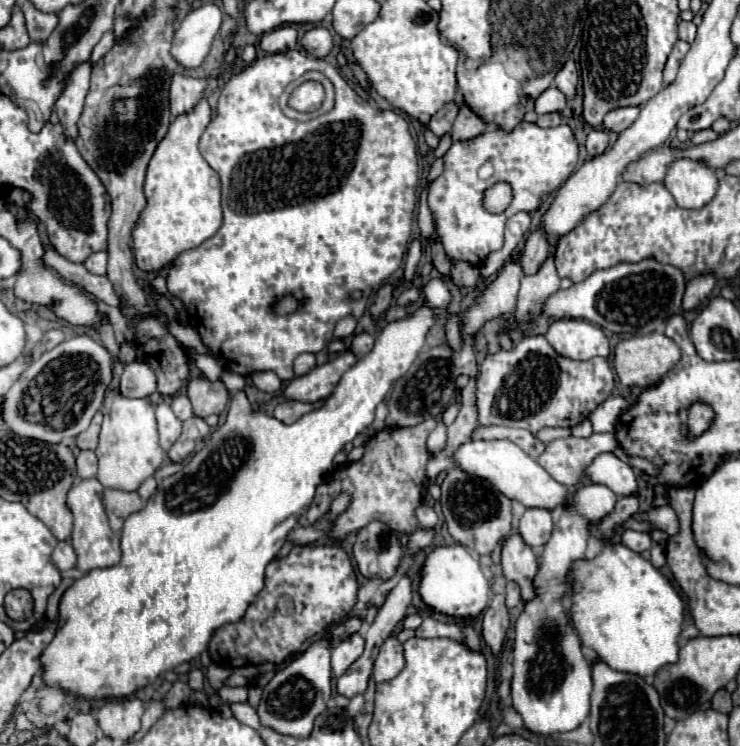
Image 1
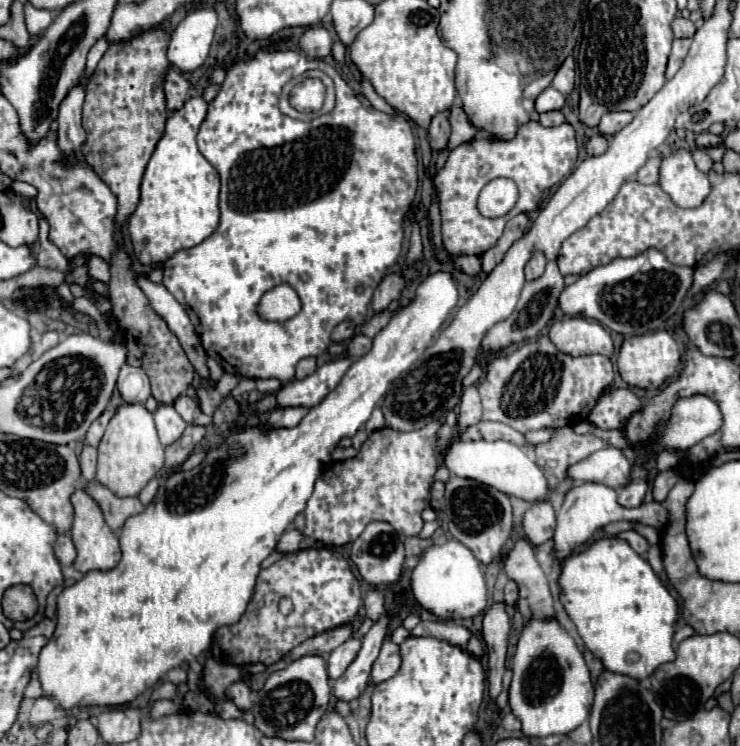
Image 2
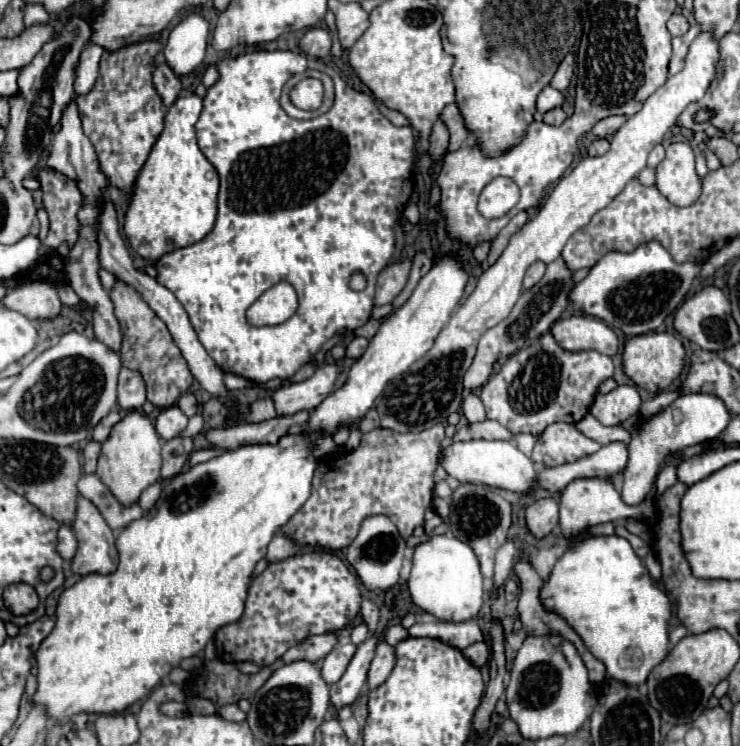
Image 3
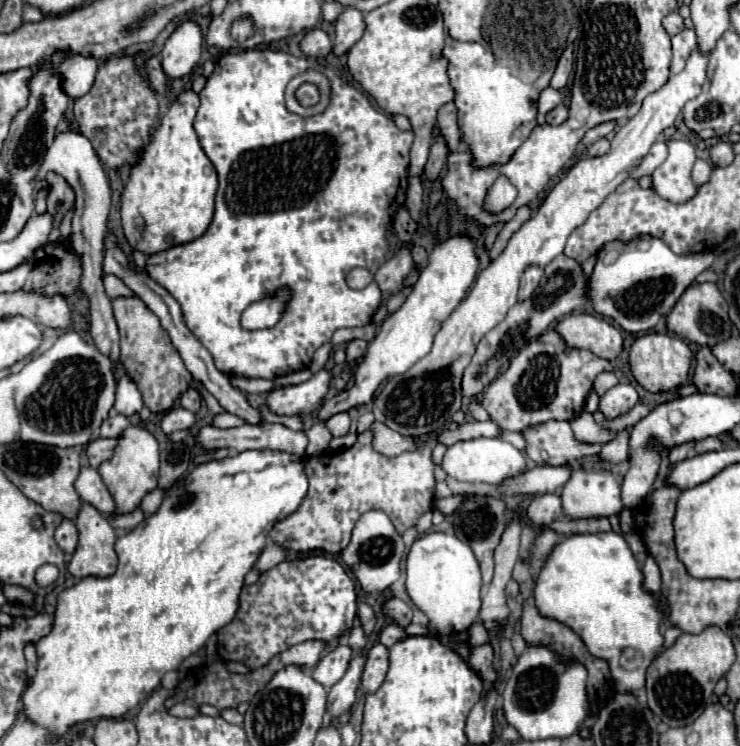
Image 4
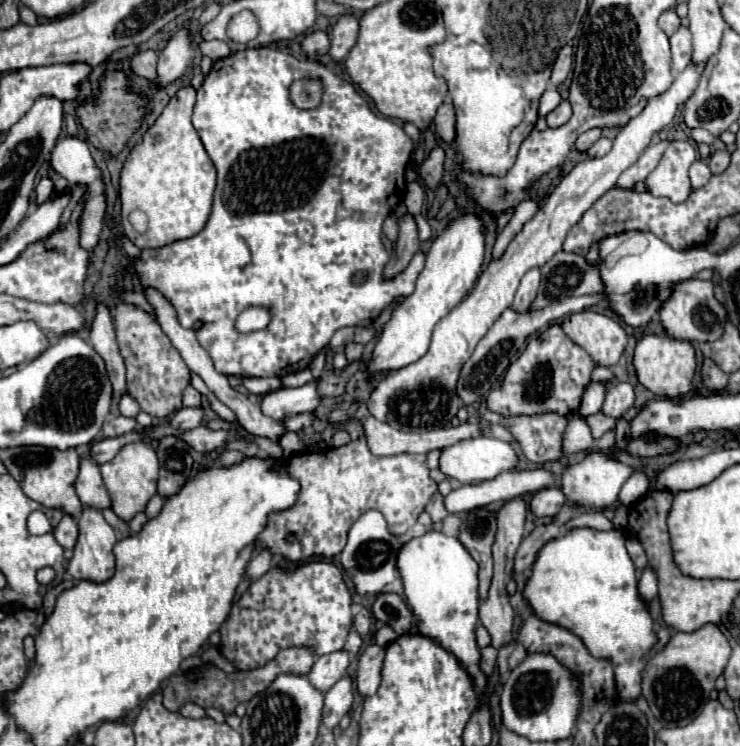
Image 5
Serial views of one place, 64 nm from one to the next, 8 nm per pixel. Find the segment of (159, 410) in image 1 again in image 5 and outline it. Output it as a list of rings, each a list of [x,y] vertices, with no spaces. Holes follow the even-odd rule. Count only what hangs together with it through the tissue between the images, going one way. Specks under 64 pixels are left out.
[[[180,408],[178,412],[172,414],[170,424],[180,430],[192,430],[202,424],[202,416],[204,416],[202,408]]]

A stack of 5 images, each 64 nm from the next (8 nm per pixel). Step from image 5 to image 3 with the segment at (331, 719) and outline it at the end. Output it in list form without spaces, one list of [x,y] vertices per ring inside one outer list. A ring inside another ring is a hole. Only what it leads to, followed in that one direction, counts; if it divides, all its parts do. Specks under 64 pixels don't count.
[[[368,636],[358,646],[358,650],[356,650],[352,662],[348,664],[344,676],[336,684],[330,686],[330,700],[336,708],[352,704],[358,698],[362,686],[368,680],[368,668],[370,668],[372,656],[376,656],[376,644],[378,644],[378,638]]]

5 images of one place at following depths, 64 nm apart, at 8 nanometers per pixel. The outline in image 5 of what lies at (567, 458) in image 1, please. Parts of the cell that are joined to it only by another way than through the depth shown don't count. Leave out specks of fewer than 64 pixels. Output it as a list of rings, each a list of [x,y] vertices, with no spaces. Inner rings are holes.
[[[486,410],[482,420],[490,424],[506,426],[522,446],[526,458],[534,464],[558,462],[564,456],[562,442],[566,432],[566,418],[558,414],[542,414],[542,416],[518,416],[518,418],[502,418]]]

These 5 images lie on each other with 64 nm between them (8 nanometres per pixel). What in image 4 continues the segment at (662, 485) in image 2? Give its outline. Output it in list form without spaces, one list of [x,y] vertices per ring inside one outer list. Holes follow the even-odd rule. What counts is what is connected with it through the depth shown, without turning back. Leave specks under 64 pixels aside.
[[[689,442],[686,446],[678,446],[678,448],[674,448],[674,450],[670,450],[670,470],[674,468],[674,464],[678,464],[678,462],[682,462],[684,458],[687,458],[687,455],[690,449],[694,448],[695,443]]]

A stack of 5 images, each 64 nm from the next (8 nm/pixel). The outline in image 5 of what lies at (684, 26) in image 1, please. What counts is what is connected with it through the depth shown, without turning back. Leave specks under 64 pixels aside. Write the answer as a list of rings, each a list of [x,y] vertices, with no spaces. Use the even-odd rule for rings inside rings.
[[[668,10],[668,12],[664,12],[664,14],[660,16],[658,24],[660,24],[660,28],[662,28],[668,36],[672,36],[672,34],[680,28],[680,18],[678,18],[678,14],[676,14],[674,10]]]

